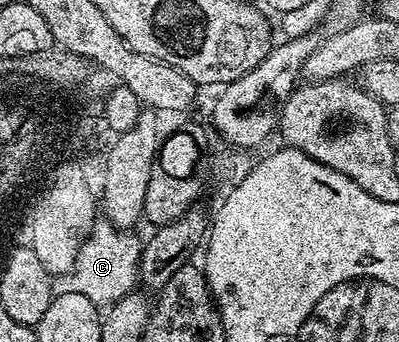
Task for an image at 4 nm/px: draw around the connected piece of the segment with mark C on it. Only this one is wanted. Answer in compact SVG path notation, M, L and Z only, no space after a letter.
M105 219L99 220L82 242L74 269L61 278L61 292L85 295L99 307L109 307L124 295L135 292L140 281L138 264L142 258L143 242L137 241L133 235L133 232L118 229Z

